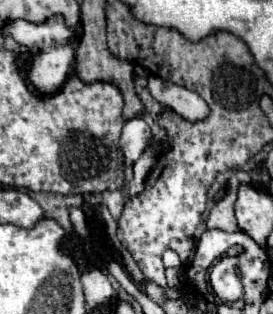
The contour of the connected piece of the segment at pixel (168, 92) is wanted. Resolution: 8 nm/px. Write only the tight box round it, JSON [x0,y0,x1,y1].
[148,77,208,123]

